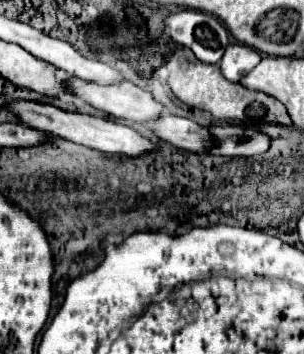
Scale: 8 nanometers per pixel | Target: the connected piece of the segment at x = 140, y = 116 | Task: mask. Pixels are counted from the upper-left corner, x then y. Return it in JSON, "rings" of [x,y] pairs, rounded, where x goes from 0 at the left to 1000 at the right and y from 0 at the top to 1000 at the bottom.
{"rings":[[[227,223],[227,240],[227,263],[247,280],[280,285],[313,308],[378,331],[464,347],[477,336],[516,331],[536,314],[536,297],[523,297],[484,257],[424,229],[326,240],[313,229]]]}

